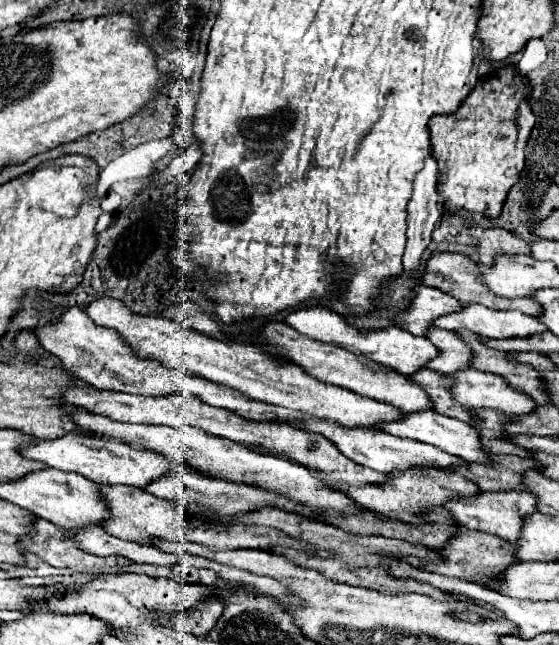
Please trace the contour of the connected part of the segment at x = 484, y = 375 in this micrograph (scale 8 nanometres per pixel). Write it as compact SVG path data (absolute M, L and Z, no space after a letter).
M468 368L468 372L456 372L456 376L448 376L448 380L452 380L452 398L466 408L494 408L508 416L528 414L536 408L530 396L512 390L504 378L490 372Z

